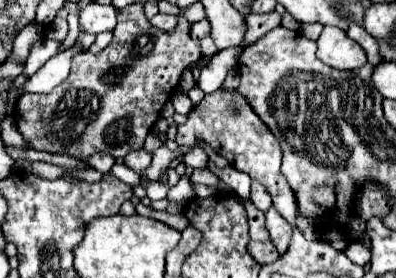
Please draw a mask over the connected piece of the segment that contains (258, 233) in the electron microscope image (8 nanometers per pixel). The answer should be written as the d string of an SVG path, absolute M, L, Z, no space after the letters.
M243 201L249 215L249 235L253 241L270 241L269 231L265 229L265 215L253 207L253 203Z

